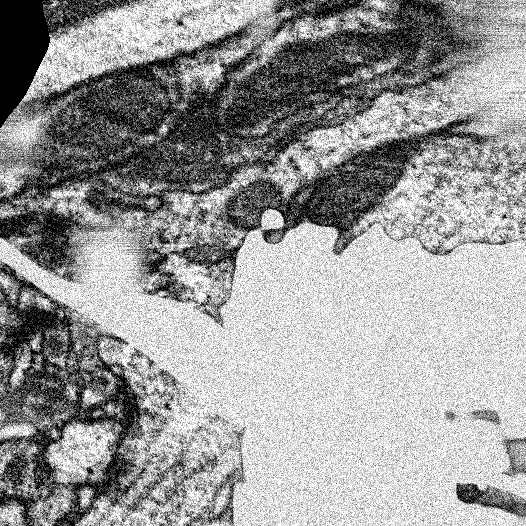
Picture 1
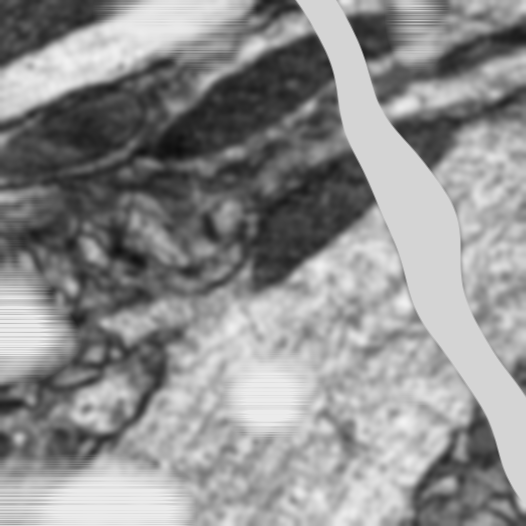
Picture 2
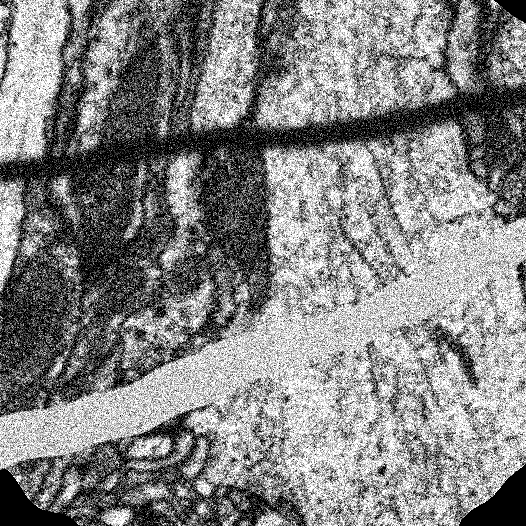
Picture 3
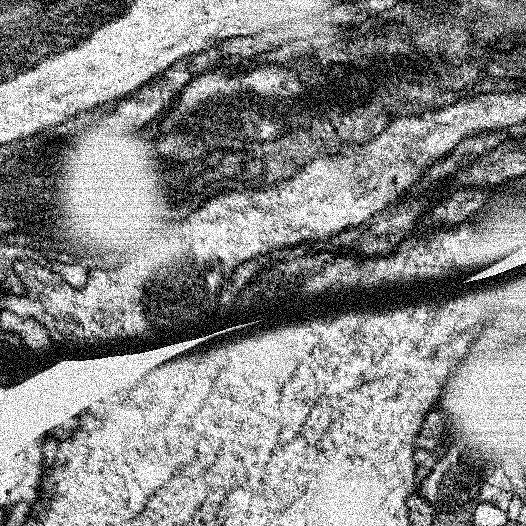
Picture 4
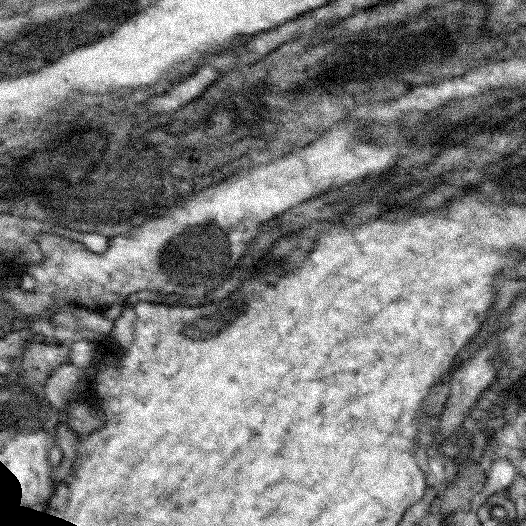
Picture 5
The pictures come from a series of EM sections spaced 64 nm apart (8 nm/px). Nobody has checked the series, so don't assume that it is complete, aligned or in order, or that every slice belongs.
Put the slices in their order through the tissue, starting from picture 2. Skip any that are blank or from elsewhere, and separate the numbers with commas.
2, 3, 1, 4, 5

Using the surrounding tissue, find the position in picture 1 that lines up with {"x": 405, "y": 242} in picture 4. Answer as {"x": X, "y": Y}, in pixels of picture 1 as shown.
{"x": 482, "y": 148}

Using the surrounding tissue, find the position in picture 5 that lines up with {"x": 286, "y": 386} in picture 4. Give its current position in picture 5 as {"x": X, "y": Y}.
{"x": 303, "y": 369}

